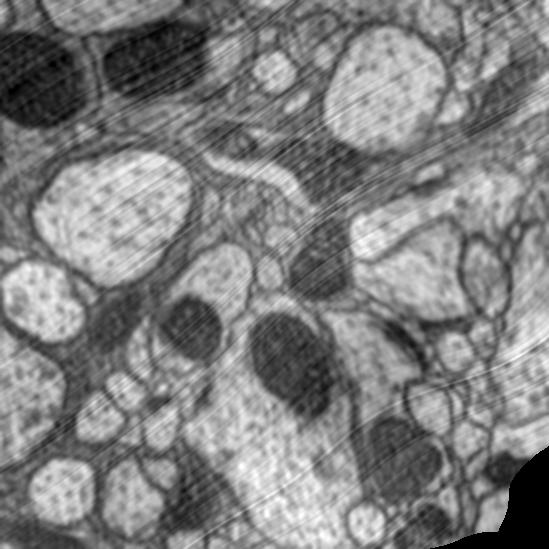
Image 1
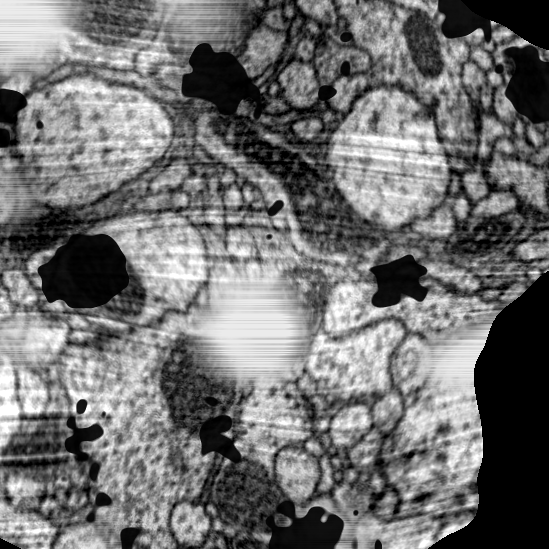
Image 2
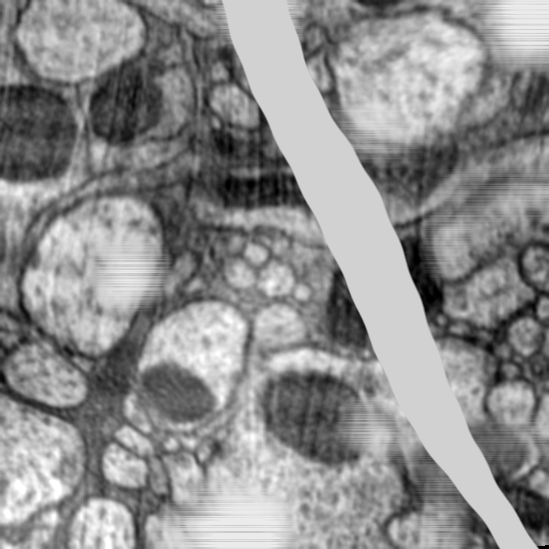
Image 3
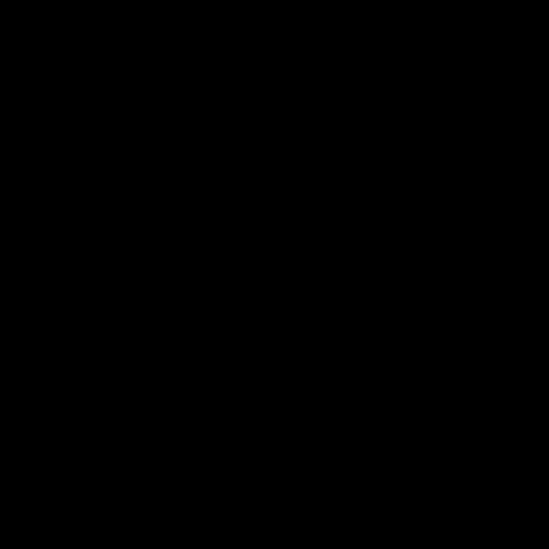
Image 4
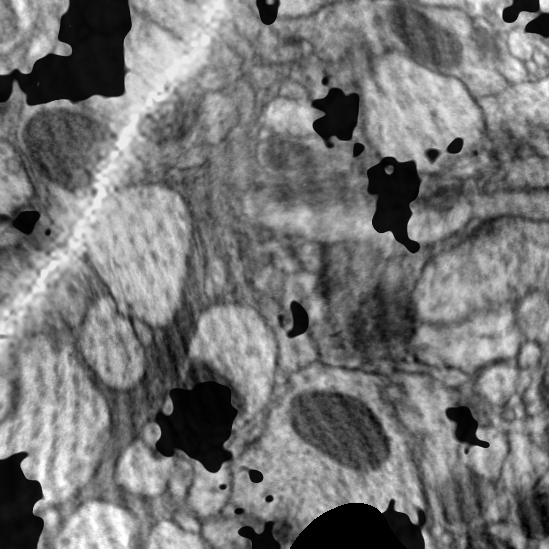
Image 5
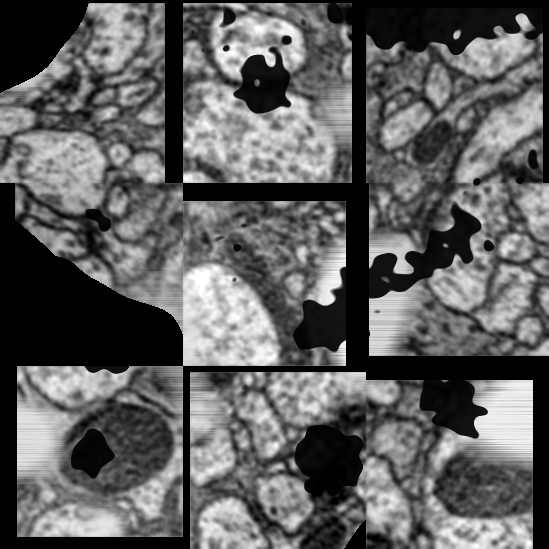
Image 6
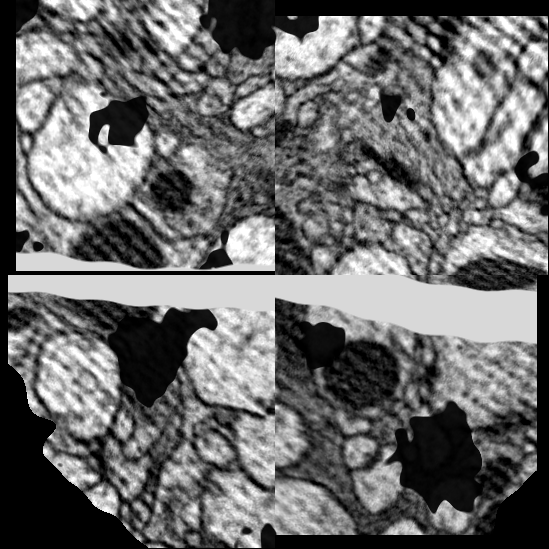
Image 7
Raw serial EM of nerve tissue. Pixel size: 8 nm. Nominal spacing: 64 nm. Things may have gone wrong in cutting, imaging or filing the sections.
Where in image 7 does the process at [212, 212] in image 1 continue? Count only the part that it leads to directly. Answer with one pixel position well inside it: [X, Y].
[325, 259]

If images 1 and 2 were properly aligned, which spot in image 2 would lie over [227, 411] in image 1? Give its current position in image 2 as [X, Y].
[117, 375]

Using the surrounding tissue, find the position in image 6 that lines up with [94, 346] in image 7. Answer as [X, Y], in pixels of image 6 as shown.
[92, 513]

